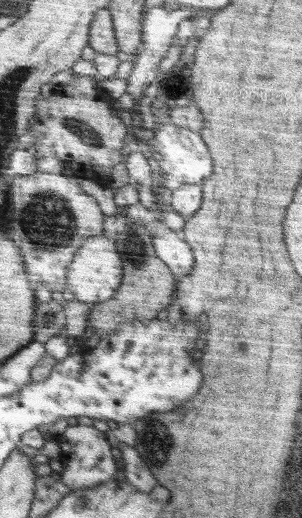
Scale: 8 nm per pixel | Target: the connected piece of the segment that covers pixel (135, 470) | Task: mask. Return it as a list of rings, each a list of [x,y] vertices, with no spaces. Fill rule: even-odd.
[[[117,442],[115,444],[122,452],[122,458],[125,462],[121,477],[139,491],[150,493],[156,486],[157,480],[155,476],[152,476],[148,464],[139,455],[137,448],[132,446],[132,442]]]

